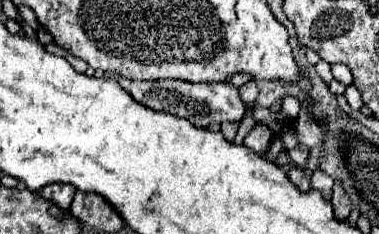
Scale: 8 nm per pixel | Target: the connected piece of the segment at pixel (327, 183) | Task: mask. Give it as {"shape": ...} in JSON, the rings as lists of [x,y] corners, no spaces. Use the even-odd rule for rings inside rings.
{"shape":[[[314,171],[314,173],[312,173],[312,179],[310,179],[310,185],[312,185],[312,189],[320,191],[326,201],[330,201],[332,185],[334,185],[334,179],[332,179],[330,175],[326,175],[326,173],[322,173],[322,171]]]}

